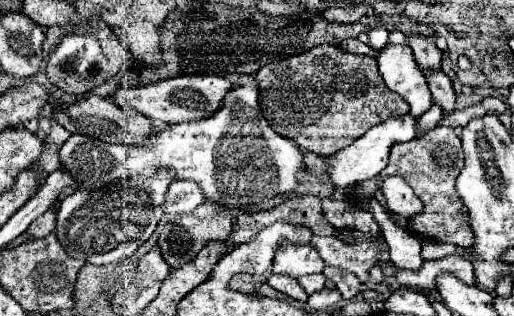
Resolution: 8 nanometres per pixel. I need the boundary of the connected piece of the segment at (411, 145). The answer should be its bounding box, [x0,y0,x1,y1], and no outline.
[354,126,474,248]

